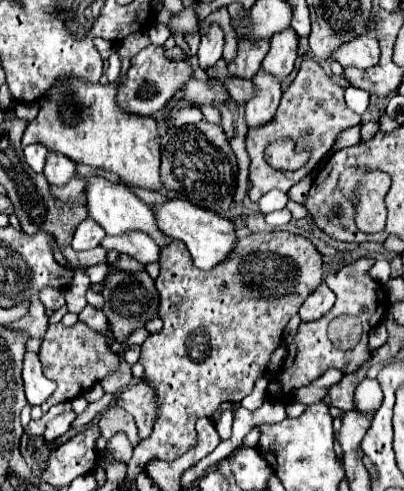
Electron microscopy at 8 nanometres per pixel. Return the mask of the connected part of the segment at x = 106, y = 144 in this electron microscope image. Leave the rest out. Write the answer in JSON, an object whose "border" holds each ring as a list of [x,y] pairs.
{"border":[[[72,79],[50,89],[40,101],[40,113],[28,123],[22,145],[42,143],[50,151],[64,153],[76,163],[86,163],[118,175],[128,187],[158,191],[160,181],[160,137],[152,117],[132,117],[116,109],[116,85],[88,85]]]}

